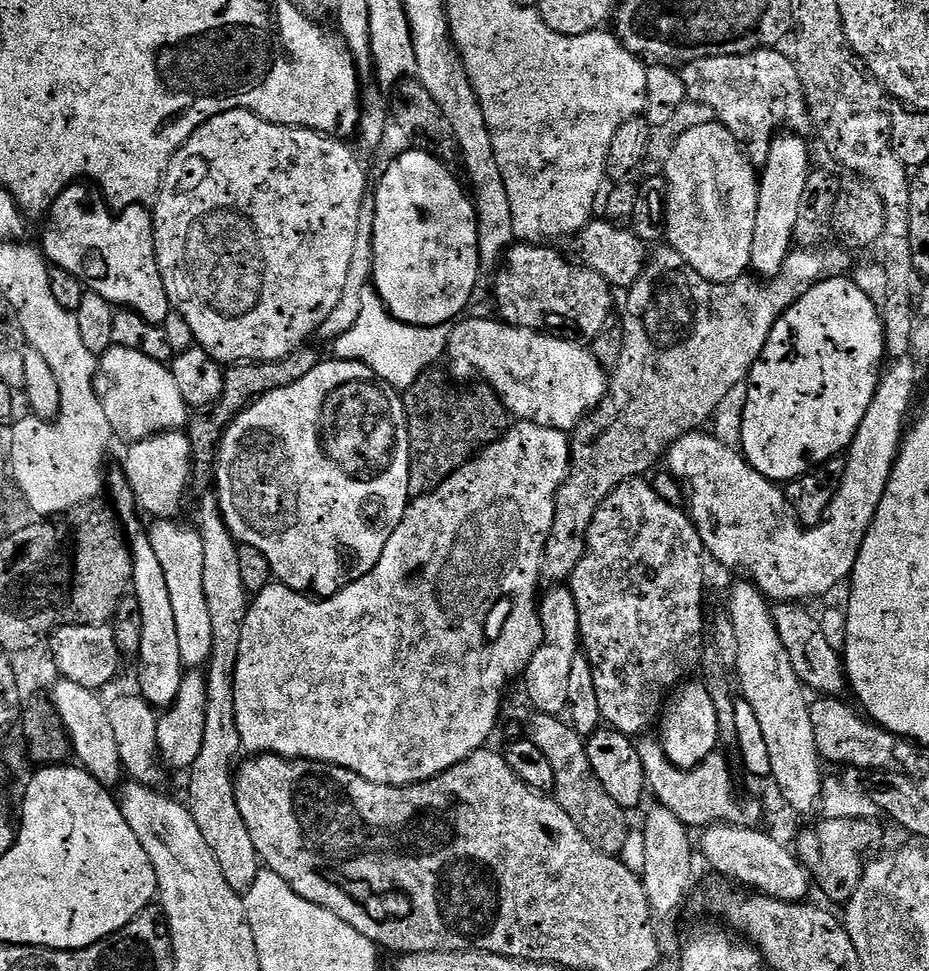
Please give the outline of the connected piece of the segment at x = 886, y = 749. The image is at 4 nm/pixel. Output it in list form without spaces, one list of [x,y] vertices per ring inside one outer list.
[[[828,698],[819,702],[821,704],[811,705],[810,719],[812,733],[816,739],[816,751],[825,761],[833,760],[836,764],[865,770],[888,770],[893,767],[892,755],[895,754],[898,743],[893,733],[887,730],[881,731],[875,723],[867,719],[864,721],[856,716],[848,716],[847,710],[840,705],[840,702],[833,702]]]

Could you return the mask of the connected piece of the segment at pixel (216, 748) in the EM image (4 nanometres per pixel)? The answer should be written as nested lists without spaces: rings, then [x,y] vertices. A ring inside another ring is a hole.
[[[218,690],[216,696],[208,696],[203,744],[193,759],[189,773],[191,776],[188,804],[192,817],[198,822],[203,837],[215,854],[223,876],[231,888],[242,896],[252,888],[260,871],[260,863],[249,831],[246,830],[237,809],[234,780],[231,771],[228,772],[228,760],[225,757],[228,742],[234,742],[236,737],[233,696],[228,696],[226,690]],[[206,790],[209,790],[207,794]]]

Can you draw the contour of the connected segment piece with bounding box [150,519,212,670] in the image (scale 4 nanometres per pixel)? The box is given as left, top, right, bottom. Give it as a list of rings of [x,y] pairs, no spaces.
[[[161,519],[150,531],[150,539],[154,546],[154,554],[158,554],[158,562],[162,566],[162,574],[166,574],[166,590],[170,590],[170,606],[174,608],[172,625],[178,630],[178,650],[180,664],[185,669],[196,670],[209,661],[212,655],[212,628],[210,610],[207,608],[206,594],[203,593],[203,542],[195,531],[187,532],[179,528],[171,519]]]

